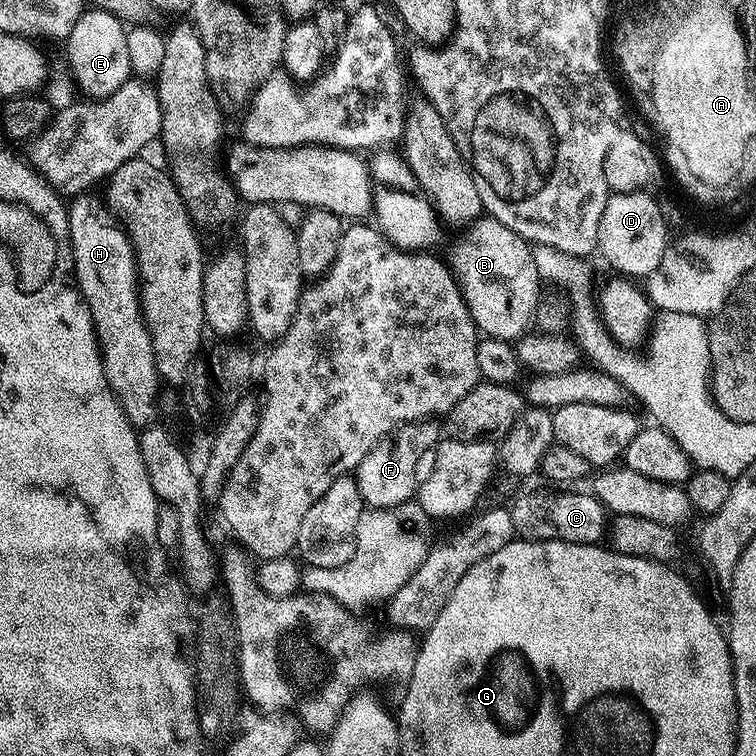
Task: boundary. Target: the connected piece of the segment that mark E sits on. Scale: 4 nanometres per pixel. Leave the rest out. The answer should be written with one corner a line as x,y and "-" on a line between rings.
98,7
81,12
78,22
74,22
70,30
66,47
69,68
67,71
75,87
85,92
85,97
104,100
132,76
130,58
127,57
126,25
112,13
104,12

